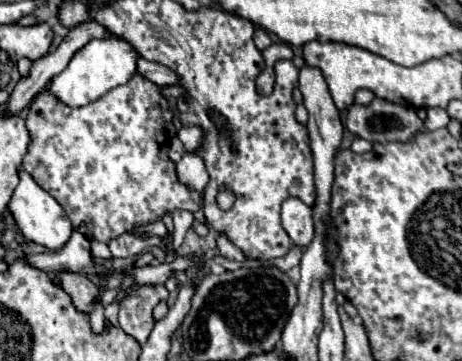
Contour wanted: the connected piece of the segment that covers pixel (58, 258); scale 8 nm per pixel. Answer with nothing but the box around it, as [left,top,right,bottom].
[23,231,125,277]

